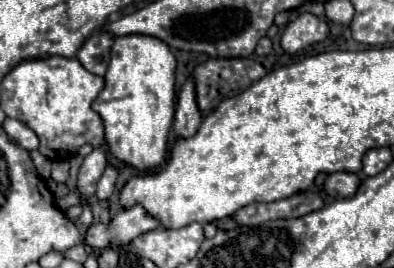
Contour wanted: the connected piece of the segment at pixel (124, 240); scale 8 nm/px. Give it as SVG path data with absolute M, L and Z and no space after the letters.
M140 205L126 209L112 217L110 223L94 223L84 233L84 243L92 249L108 249L108 247L124 247L132 239L142 233L154 231L160 223L150 217Z

